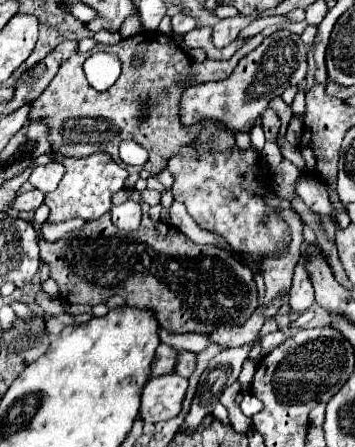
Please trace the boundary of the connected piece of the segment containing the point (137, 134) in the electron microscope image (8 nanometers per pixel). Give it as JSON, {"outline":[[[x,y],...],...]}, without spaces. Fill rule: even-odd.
{"outline":[[[278,25],[265,28],[258,35],[249,38],[243,44],[243,48],[231,56],[231,60],[216,61],[207,58],[203,64],[191,62],[191,58],[173,42],[173,38],[161,32],[145,32],[145,34],[125,38],[113,46],[113,54],[119,56],[123,64],[123,72],[119,80],[105,92],[97,92],[87,82],[83,72],[83,62],[93,52],[75,54],[61,64],[55,80],[49,84],[43,96],[33,104],[31,120],[45,118],[51,130],[49,134],[51,150],[71,158],[89,156],[93,152],[109,152],[113,160],[119,162],[119,142],[127,138],[135,140],[149,152],[145,170],[153,176],[167,166],[167,160],[173,154],[177,154],[183,144],[194,141],[197,135],[196,146],[199,154],[215,148],[235,146],[236,134],[218,122],[205,120],[195,126],[181,124],[181,114],[179,114],[179,100],[183,94],[181,80],[185,80],[185,76],[193,76],[193,84],[227,80],[241,58],[257,48],[267,36],[281,29],[283,28]],[[135,58],[141,60],[139,66],[135,66]],[[141,96],[161,96],[161,100],[153,104],[153,112],[149,112],[149,120],[141,120]]]}

